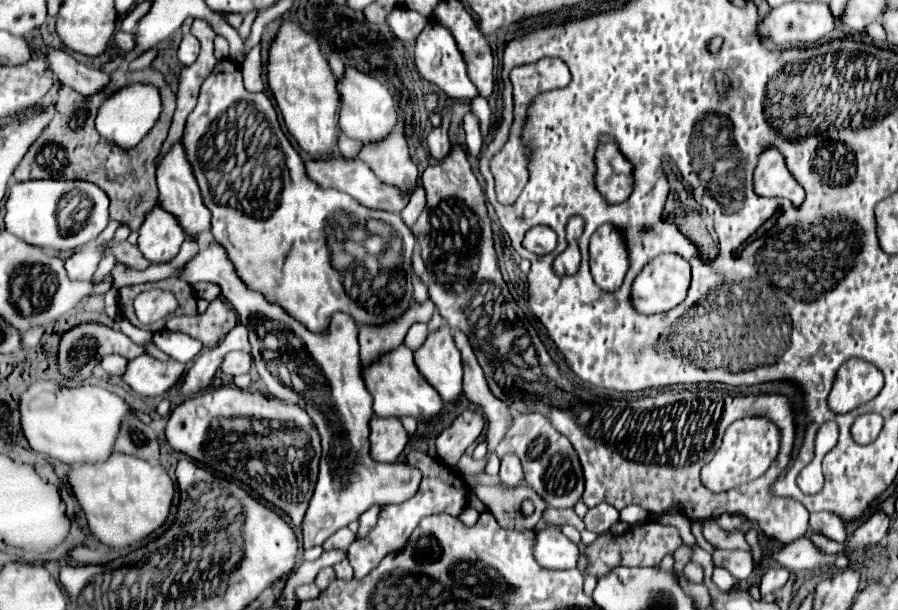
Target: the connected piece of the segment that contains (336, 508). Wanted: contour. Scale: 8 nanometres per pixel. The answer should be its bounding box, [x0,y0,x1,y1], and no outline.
[181,242,421,548]

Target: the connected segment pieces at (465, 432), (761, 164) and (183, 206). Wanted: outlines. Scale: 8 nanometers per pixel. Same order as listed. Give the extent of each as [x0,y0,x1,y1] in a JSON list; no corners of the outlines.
[[435,408,485,466],[753,148,805,206],[157,142,211,240]]

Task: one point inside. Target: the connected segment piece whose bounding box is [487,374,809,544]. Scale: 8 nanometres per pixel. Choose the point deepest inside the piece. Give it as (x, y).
(647, 449)

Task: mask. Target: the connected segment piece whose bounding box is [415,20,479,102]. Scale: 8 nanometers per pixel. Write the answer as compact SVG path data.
M429 20L427 26L423 28L423 32L417 36L417 46L415 46L415 66L417 66L419 74L425 80L429 80L431 84L435 84L449 98L470 102L479 95L479 92L469 80L466 64L463 61L462 53L451 32L445 26L441 26L439 22Z

